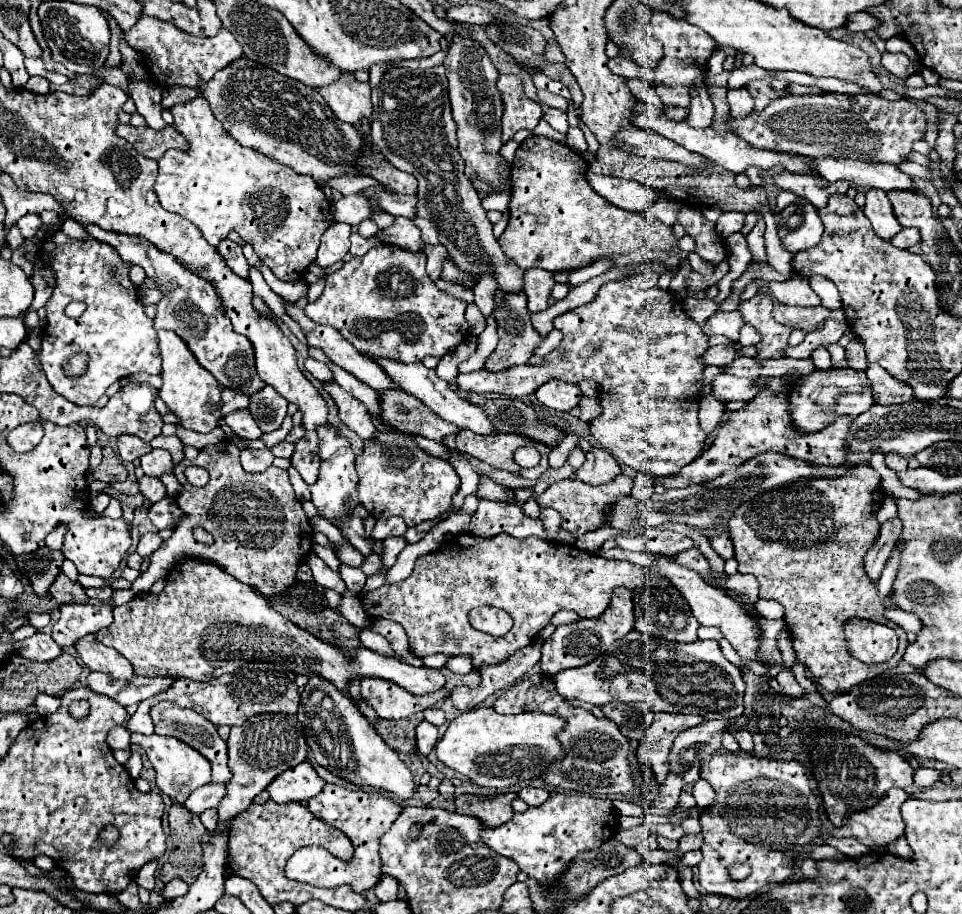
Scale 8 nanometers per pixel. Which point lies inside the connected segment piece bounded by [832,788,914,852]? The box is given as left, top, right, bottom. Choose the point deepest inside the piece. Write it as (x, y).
(877, 827)

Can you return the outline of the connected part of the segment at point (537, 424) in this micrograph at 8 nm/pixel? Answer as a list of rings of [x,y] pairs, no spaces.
[[[468,392],[466,400],[486,412],[488,420],[494,426],[494,432],[520,434],[530,440],[542,442],[548,448],[556,448],[566,436],[562,428],[538,416],[534,406],[518,398],[486,398],[484,394]]]

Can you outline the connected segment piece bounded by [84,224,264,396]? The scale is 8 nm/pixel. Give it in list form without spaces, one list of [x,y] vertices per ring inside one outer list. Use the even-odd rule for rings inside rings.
[[[86,224],[84,230],[94,236],[96,240],[104,240],[106,244],[114,244],[114,248],[120,252],[122,260],[128,260],[132,264],[138,264],[146,270],[146,276],[152,276],[162,284],[164,298],[158,302],[158,314],[154,318],[154,328],[162,330],[174,330],[176,334],[182,336],[182,340],[188,344],[196,360],[214,374],[214,378],[220,382],[220,386],[226,388],[236,388],[244,394],[254,394],[258,392],[264,382],[258,378],[256,366],[254,366],[254,348],[252,342],[234,332],[230,318],[224,312],[222,300],[218,298],[214,286],[200,278],[194,276],[190,270],[182,270],[180,262],[166,252],[160,252],[152,242],[148,242],[142,236],[128,236],[128,234],[118,234],[118,232],[108,232],[98,228],[96,224]]]

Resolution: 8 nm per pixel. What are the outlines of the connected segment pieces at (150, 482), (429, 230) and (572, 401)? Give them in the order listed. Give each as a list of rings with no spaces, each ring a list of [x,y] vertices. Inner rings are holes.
[[[142,476],[142,478],[138,478],[138,486],[140,486],[140,492],[144,494],[144,498],[148,498],[150,502],[158,502],[158,500],[166,498],[166,486],[162,484],[160,478]]]
[[[416,216],[414,218],[414,224],[422,230],[422,240],[426,244],[438,244],[438,232],[436,232],[436,228],[434,228],[434,224],[430,220]]]
[[[548,380],[548,384],[542,384],[536,390],[536,398],[552,410],[570,412],[572,408],[578,406],[582,392],[576,384],[570,384],[564,380]]]

